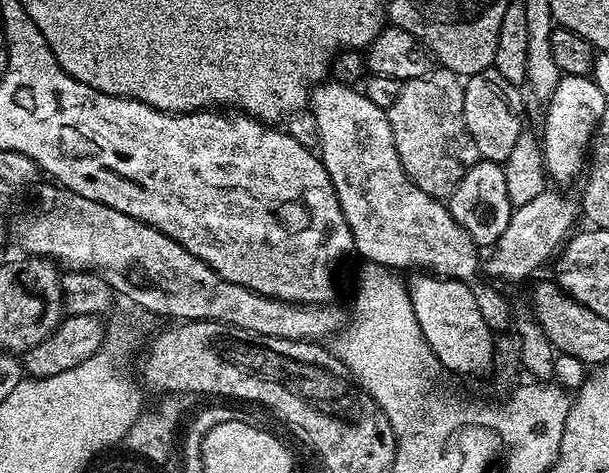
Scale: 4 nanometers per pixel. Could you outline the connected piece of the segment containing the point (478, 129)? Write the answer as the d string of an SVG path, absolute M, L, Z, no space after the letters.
M493 67L465 78L464 123L478 148L479 158L483 161L506 162L524 130L522 124L522 93L519 86L508 83L500 71Z

